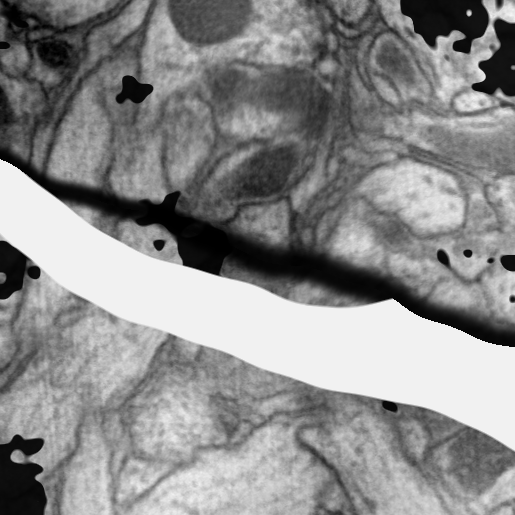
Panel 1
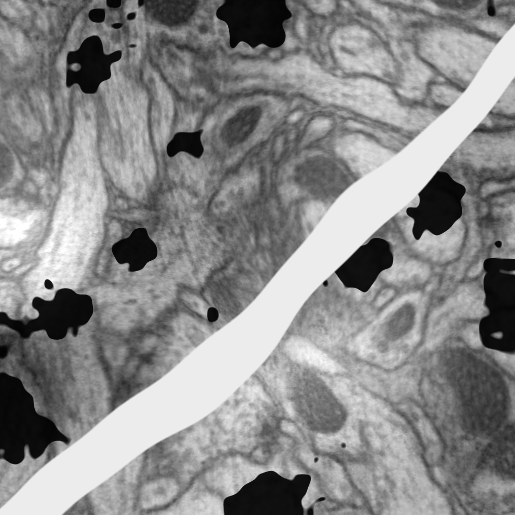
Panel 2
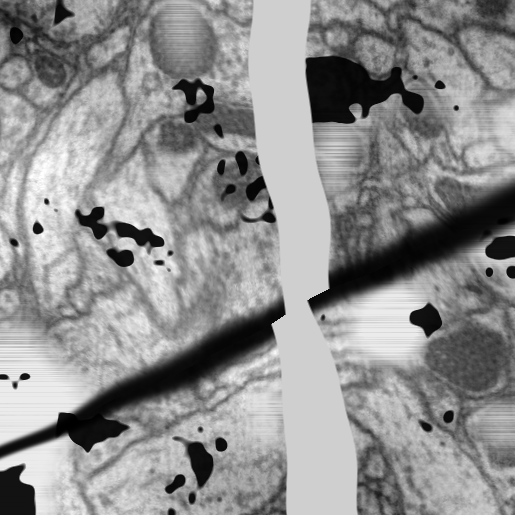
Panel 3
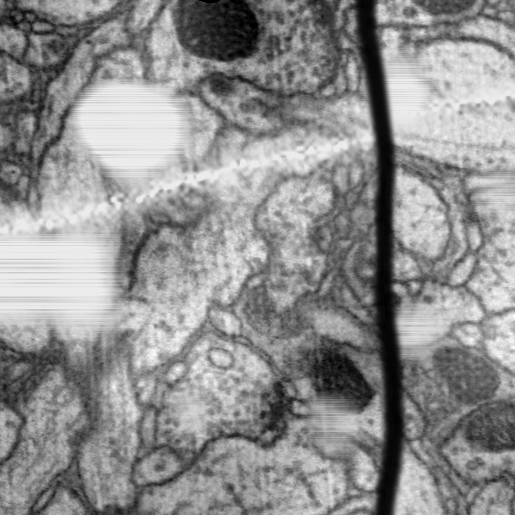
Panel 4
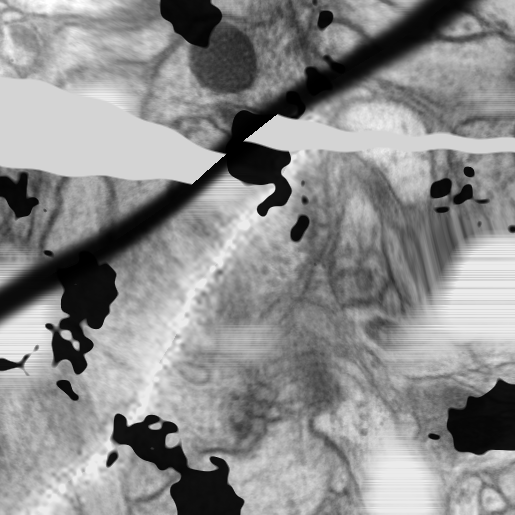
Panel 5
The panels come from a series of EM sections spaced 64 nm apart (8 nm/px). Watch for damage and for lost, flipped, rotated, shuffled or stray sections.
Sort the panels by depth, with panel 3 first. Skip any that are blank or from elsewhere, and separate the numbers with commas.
3, 1, 5, 4, 2

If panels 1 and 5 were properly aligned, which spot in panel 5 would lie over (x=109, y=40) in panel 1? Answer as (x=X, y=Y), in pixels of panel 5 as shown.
(x=94, y=49)

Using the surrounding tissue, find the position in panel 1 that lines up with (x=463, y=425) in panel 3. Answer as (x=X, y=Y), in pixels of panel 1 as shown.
(x=429, y=459)

